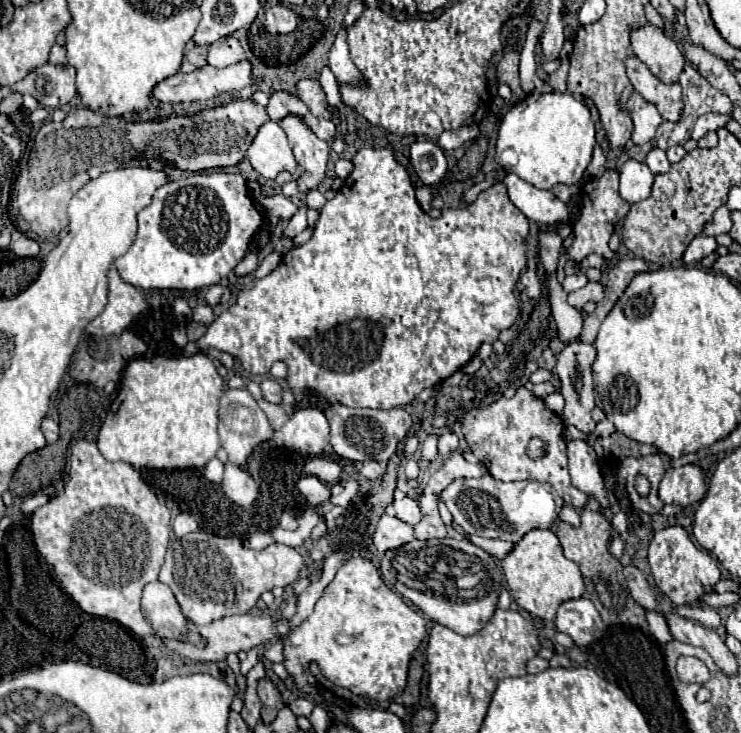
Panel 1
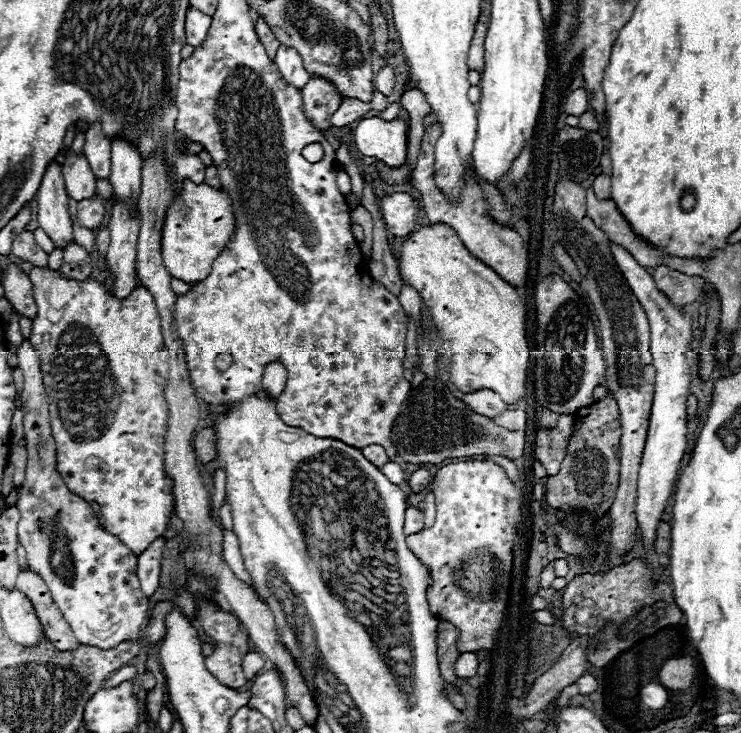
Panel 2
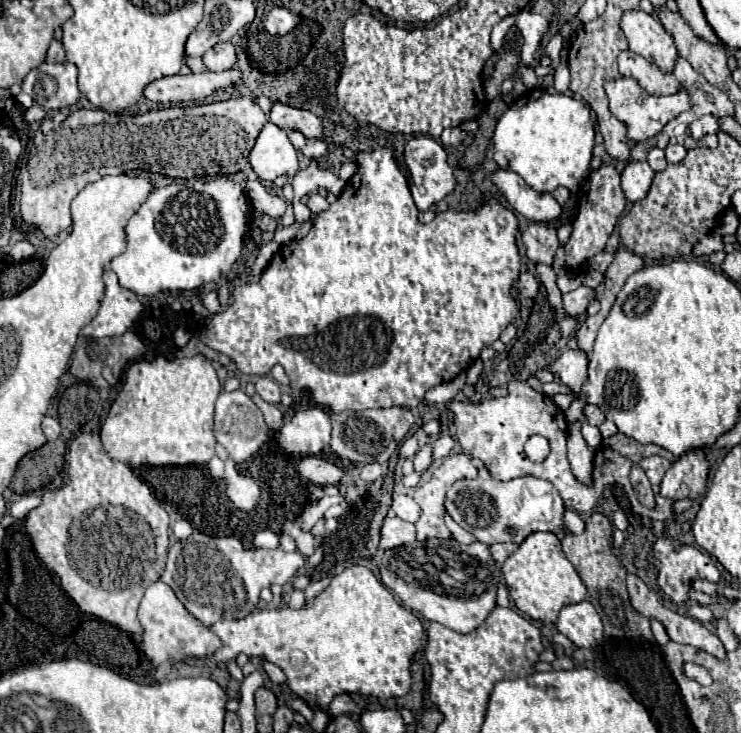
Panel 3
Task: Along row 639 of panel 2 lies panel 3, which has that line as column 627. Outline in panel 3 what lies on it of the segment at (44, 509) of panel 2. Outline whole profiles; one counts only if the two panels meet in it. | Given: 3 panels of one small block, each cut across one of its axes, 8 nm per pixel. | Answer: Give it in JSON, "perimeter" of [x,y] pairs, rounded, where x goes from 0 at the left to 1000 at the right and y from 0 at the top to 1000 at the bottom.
{"perimeter":[[[848,104],[821,109],[815,115],[815,123],[818,123],[821,139],[823,139],[823,153],[845,172],[848,188],[853,194],[869,194],[869,191],[885,186],[907,161],[912,161],[915,156],[934,147],[934,136],[931,136],[931,128],[926,126],[926,120],[918,120],[915,126],[910,126],[904,131],[877,131],[856,106],[848,106]]]}

